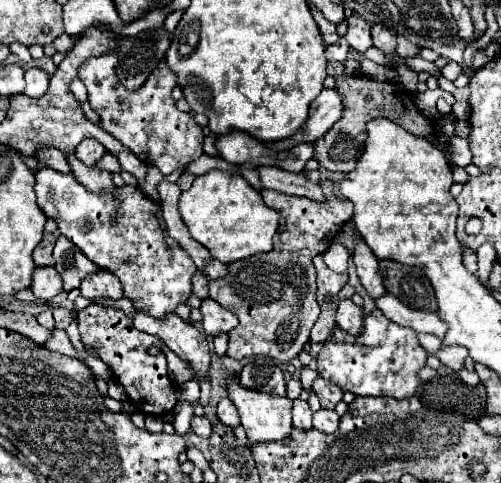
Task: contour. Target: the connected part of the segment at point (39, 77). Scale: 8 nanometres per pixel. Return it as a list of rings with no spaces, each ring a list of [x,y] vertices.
[[[31,67],[25,73],[25,81],[27,81],[25,95],[29,95],[29,97],[41,97],[47,91],[47,87],[49,87],[49,73],[45,73],[39,67]]]

